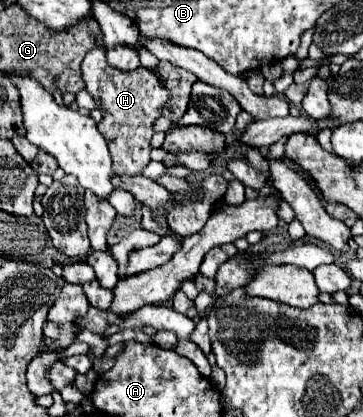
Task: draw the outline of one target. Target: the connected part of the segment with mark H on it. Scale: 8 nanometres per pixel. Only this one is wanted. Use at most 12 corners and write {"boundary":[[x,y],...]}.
{"boundary":[[93,48],[85,90],[117,176],[151,162],[169,90],[153,70],[121,72]]}

